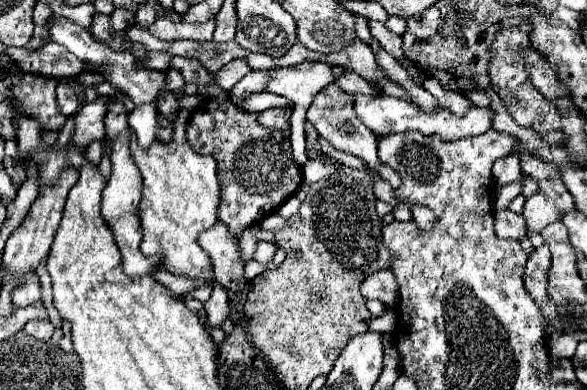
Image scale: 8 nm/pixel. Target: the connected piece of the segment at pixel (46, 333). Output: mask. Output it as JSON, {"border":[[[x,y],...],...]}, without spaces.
{"border":[[[32,319],[32,321],[26,323],[24,331],[26,331],[28,335],[36,337],[36,339],[48,341],[48,339],[52,337],[52,333],[54,333],[54,325],[52,325],[50,321],[46,321],[46,319]]]}

